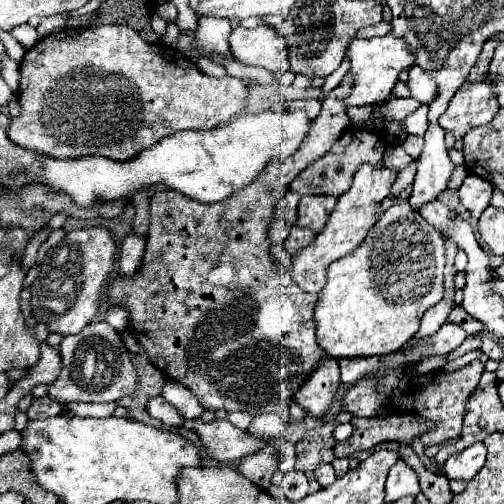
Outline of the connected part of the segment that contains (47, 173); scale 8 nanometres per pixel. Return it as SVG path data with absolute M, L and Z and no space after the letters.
M264 111L258 115L244 115L234 119L232 123L212 129L212 131L180 131L176 135L170 135L156 143L154 147L138 153L130 161L112 161L106 157L84 157L84 159L46 159L42 165L34 163L26 171L32 173L32 177L44 185L54 187L56 191L64 191L74 199L80 207L92 207L96 201L114 201L114 199L130 199L136 189L166 183L170 189L184 193L186 197L192 197L202 203L216 203L232 193L244 189L246 185L254 183L256 177L264 171L264 167L274 159L288 159L296 149L302 145L304 137L308 135L308 129L312 125L312 119L304 111Z

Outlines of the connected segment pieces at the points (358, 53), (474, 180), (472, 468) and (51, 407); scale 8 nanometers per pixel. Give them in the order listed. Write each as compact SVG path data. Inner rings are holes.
M394 33L372 39L354 39L348 55L350 71L354 73L354 89L350 97L346 97L346 105L374 105L386 101L398 83L398 75L416 65L416 55L408 49L408 43L402 37L394 37Z
M468 175L466 181L462 183L462 187L458 189L458 197L460 203L464 205L464 209L478 219L482 215L482 211L488 207L490 197L492 197L492 185L480 177Z
M472 443L462 453L456 453L452 457L448 457L448 461L442 467L444 469L444 477L470 481L484 467L484 461L486 461L486 447L484 447L484 443Z
M44 397L44 399L34 399L30 409L26 411L28 419L48 419L48 417L54 417L54 415L60 415L62 413L62 407L52 401L50 397Z

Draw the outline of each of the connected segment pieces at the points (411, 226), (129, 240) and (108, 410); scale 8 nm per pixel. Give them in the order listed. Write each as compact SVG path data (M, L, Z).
M386 211L356 253L328 267L328 283L318 293L320 301L314 313L318 345L334 359L372 357L398 351L416 335L422 315L444 297L444 267L444 239L428 221L388 221Z
M128 233L126 239L122 241L122 249L120 249L120 273L128 275L128 273L136 273L136 269L142 263L142 255L144 255L144 245L146 245L146 237L140 237L136 233Z
M62 403L62 407L80 417L110 417L116 403Z

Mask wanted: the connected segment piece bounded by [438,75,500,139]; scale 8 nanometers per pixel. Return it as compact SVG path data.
M488 75L484 81L466 81L456 91L456 97L452 97L446 113L440 117L440 127L452 131L456 139L462 139L472 127L490 123L500 107L492 81L492 75Z

